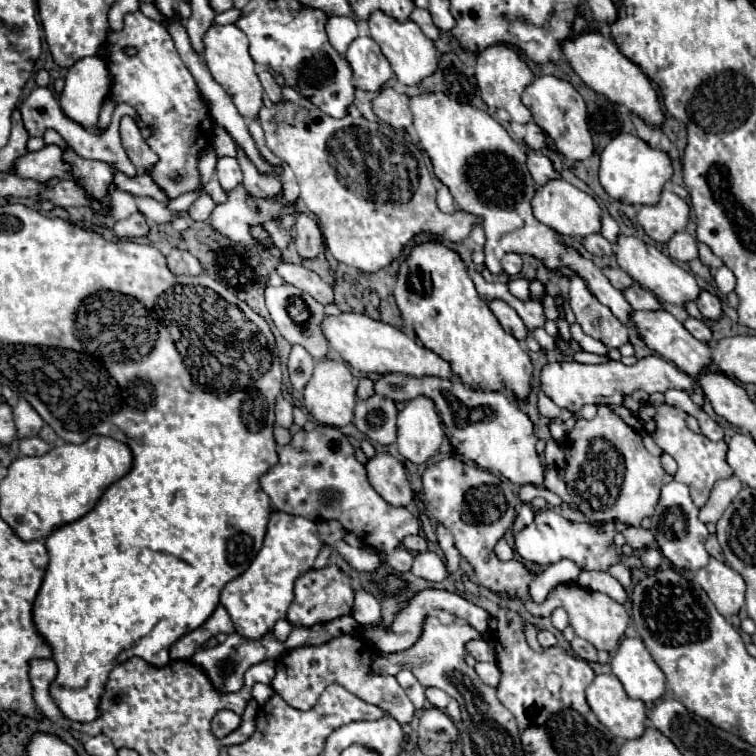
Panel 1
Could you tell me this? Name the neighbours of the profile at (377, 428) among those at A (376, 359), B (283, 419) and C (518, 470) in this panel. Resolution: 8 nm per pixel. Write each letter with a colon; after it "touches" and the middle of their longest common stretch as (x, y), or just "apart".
A: apart
B: apart
C: touches (385, 397)

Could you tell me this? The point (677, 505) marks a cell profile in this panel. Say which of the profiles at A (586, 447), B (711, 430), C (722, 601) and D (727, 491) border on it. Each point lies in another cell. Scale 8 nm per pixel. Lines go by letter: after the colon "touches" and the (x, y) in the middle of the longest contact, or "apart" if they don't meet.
A: touches (658, 500)
B: apart
C: touches (703, 566)
D: touches (699, 518)

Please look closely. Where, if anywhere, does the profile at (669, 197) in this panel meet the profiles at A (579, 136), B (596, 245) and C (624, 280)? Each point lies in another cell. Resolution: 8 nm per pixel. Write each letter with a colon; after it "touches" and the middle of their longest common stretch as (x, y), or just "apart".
A: apart
B: apart
C: apart

